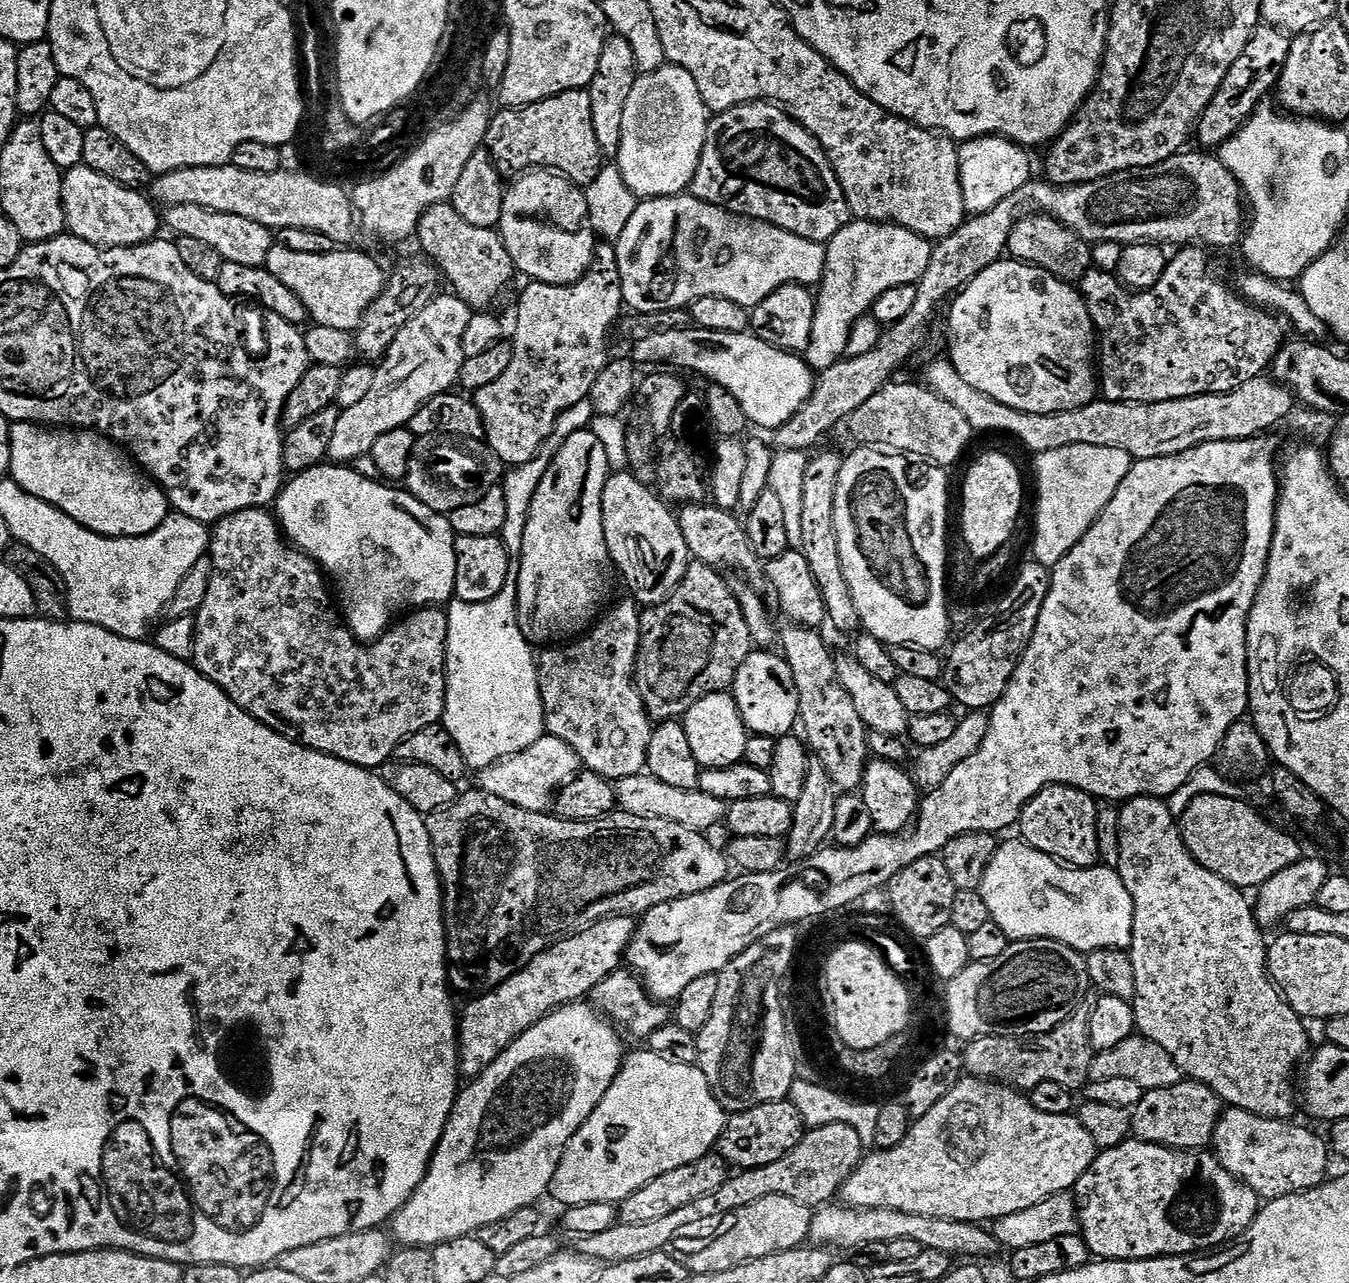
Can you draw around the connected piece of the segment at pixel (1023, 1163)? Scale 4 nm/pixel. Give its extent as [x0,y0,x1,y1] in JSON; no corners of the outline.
[842,1078,1098,1222]

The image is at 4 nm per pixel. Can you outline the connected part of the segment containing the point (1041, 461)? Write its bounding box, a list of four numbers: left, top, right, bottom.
[1032,446,1134,566]

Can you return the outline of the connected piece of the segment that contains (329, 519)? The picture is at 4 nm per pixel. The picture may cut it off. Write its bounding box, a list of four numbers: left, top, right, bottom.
[274,462,457,642]

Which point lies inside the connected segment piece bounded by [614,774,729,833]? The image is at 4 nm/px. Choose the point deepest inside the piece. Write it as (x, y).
(642, 795)

